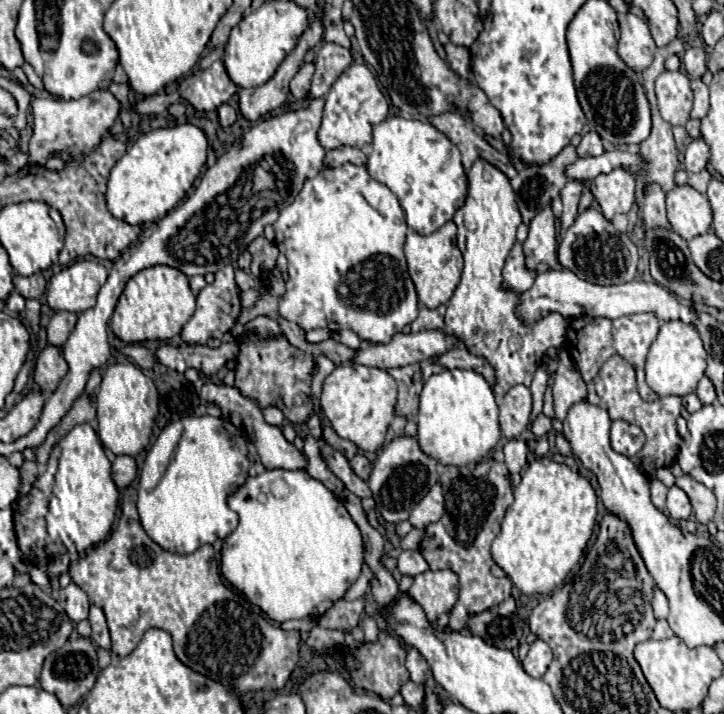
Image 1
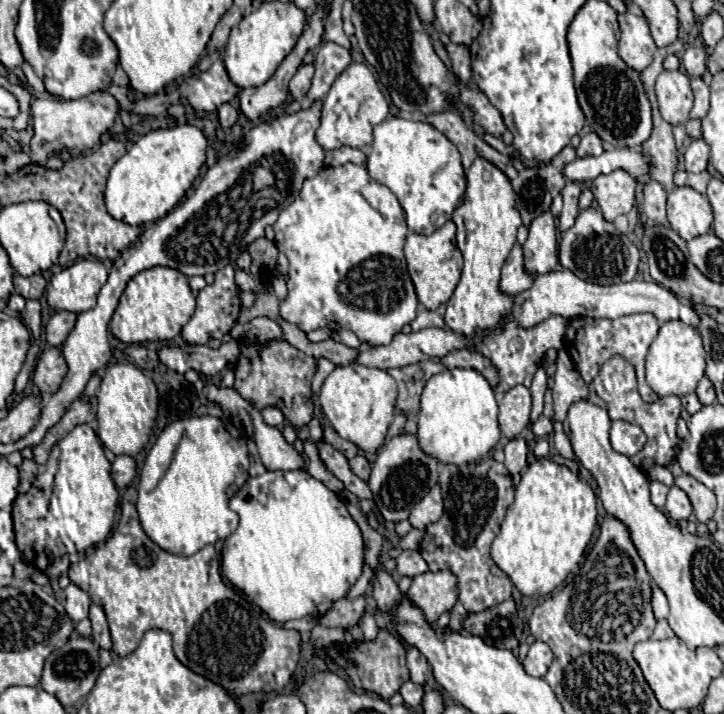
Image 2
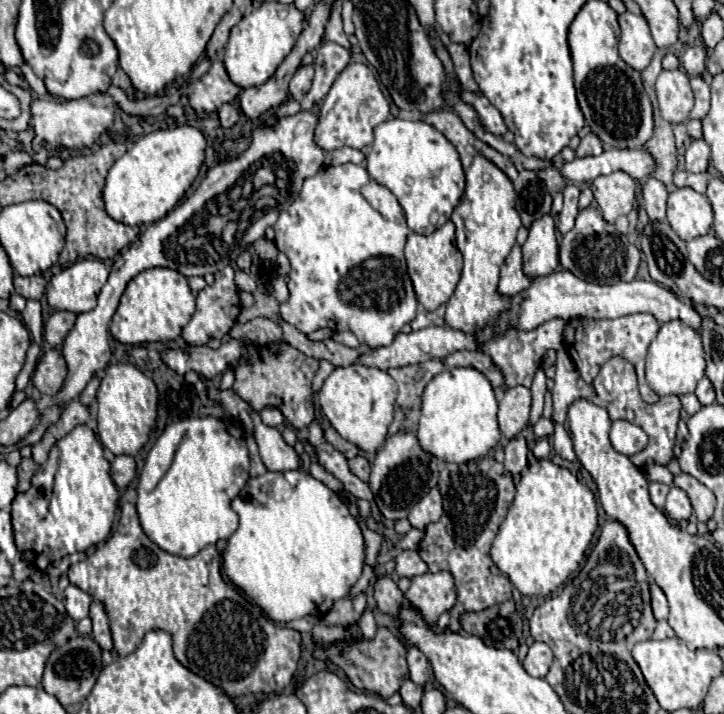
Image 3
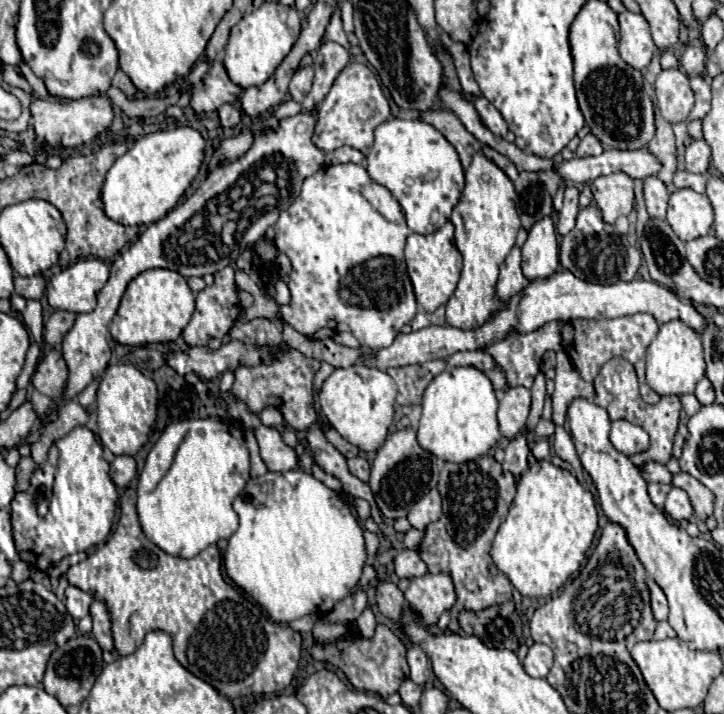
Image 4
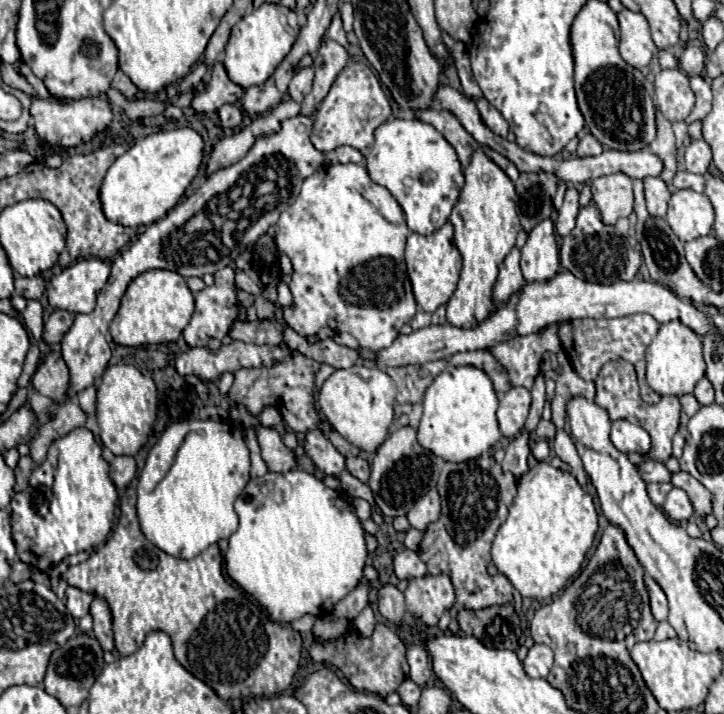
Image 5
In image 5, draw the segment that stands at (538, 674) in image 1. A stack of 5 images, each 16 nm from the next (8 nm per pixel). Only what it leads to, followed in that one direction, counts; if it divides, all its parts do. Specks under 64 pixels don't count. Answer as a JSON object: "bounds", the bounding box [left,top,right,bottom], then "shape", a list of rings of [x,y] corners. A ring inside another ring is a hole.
{"bounds":[524,644,554,678],"shape":[[[534,644],[530,650],[528,650],[528,656],[524,658],[524,670],[528,676],[532,678],[546,678],[552,664],[554,664],[554,654],[548,646],[544,644]]]}

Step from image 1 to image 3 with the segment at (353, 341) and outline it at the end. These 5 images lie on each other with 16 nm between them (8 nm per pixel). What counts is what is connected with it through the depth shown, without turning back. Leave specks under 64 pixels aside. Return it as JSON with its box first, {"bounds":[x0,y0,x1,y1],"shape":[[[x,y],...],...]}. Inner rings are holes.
{"bounds":[332,331,360,348],"shape":[[[350,331],[334,332],[332,338],[336,342],[342,343],[351,348],[356,348],[360,346],[360,342],[355,337],[355,335]]]}

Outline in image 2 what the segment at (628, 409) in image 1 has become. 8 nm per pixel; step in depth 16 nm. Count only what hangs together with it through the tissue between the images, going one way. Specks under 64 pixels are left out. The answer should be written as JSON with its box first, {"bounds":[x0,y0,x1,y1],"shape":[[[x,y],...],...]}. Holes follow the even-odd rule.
{"bounds":[588,356,682,472],"shape":[[[612,356],[598,372],[598,376],[588,384],[590,396],[588,402],[606,408],[610,414],[610,420],[626,420],[630,424],[636,424],[646,434],[646,446],[632,456],[632,462],[640,462],[640,472],[648,472],[652,466],[668,466],[676,458],[676,446],[678,446],[678,434],[676,434],[676,420],[680,416],[682,404],[678,396],[664,396],[658,398],[658,402],[644,402],[636,388],[636,374],[630,362],[626,362],[622,356]]]}

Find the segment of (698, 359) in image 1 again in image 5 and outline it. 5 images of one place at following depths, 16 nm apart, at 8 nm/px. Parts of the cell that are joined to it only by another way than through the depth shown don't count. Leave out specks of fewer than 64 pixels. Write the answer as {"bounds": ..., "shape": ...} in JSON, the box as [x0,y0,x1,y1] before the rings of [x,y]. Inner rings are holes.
{"bounds":[646,320,704,396],"shape":[[[672,320],[660,326],[656,338],[646,350],[646,380],[648,386],[660,396],[682,396],[694,392],[694,386],[704,378],[704,358],[702,358],[702,340],[696,332],[684,326],[680,320]]]}

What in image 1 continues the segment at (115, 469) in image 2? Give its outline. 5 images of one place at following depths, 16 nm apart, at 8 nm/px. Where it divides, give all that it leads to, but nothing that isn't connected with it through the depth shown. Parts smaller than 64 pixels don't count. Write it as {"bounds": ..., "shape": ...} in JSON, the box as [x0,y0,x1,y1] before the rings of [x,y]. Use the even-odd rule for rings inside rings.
{"bounds":[112,456,136,490],"shape":[[[116,456],[112,464],[112,480],[122,490],[136,478],[136,462],[132,456]]]}

